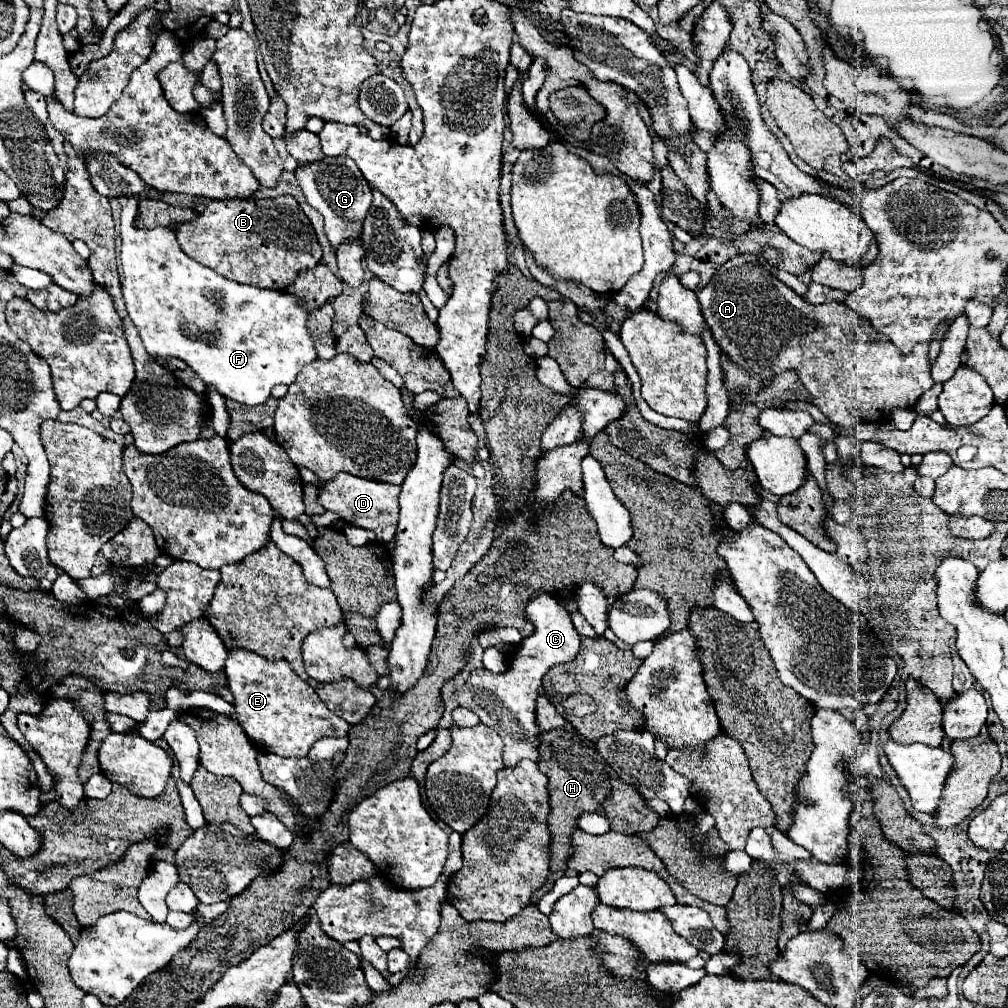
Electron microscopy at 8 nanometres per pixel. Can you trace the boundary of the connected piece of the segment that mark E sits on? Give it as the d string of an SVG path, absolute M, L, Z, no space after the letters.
M236 648L230 650L224 672L228 688L234 694L238 722L262 750L280 756L306 756L318 738L342 738L352 728L352 724L344 722L324 706L314 688L304 682L288 662L268 662L244 648Z

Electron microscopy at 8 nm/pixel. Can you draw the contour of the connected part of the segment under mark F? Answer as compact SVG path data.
M126 198L120 215L120 264L124 270L122 294L126 310L138 328L148 354L154 358L180 358L206 382L206 386L246 406L266 402L270 398L272 386L276 384L290 386L302 366L316 358L312 338L306 330L306 318L310 310L302 308L292 294L244 286L226 280L214 270L198 264L182 252L176 234L172 234L170 228L135 228L133 221L137 209L138 200Z

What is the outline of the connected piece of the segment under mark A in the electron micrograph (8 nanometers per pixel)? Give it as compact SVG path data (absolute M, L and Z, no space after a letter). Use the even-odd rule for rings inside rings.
M736 254L734 258L724 262L712 282L698 292L698 300L702 304L706 326L712 332L722 354L728 356L728 360L732 360L748 376L756 378L762 386L768 386L778 374L784 374L788 370L794 370L798 374L798 380L806 388L810 402L818 406L820 412L830 420L830 424L816 422L808 428L808 432L824 440L820 450L826 458L826 464L834 464L840 458L836 442L832 442L840 436L840 428L848 430L860 420L888 422L894 408L912 410L918 398L934 384L928 366L926 342L918 342L910 354L902 354L884 334L878 334L878 330L874 330L868 320L856 316L852 308L840 302L808 304L778 278L770 276L770 272L766 272L766 268L758 264L752 254Z

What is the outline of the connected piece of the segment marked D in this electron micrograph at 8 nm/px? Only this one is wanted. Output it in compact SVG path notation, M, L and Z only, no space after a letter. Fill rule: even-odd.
M300 468L300 476L304 482L314 482L316 486L320 486L318 502L324 506L324 510L338 514L344 522L348 522L352 526L372 530L380 542L386 542L396 534L400 486L364 480L364 478L352 476L348 472L340 472L330 482L320 482L320 478L316 474L312 474L312 470L308 470L308 468Z

